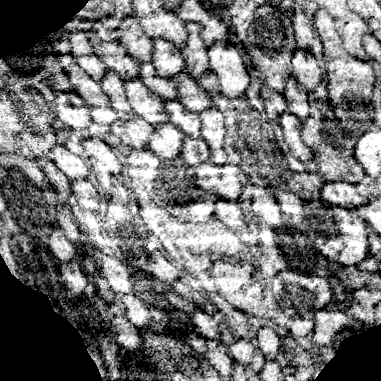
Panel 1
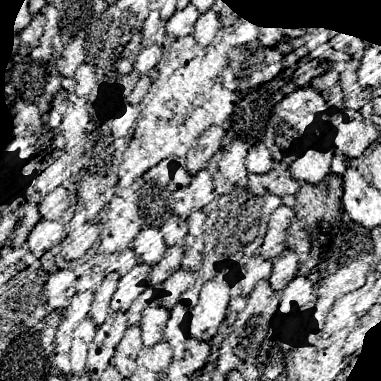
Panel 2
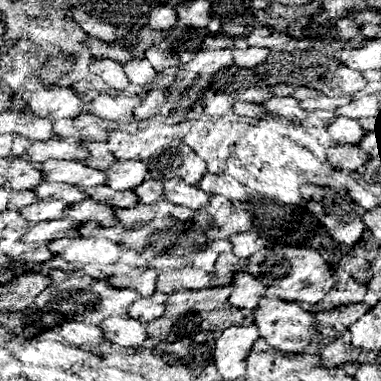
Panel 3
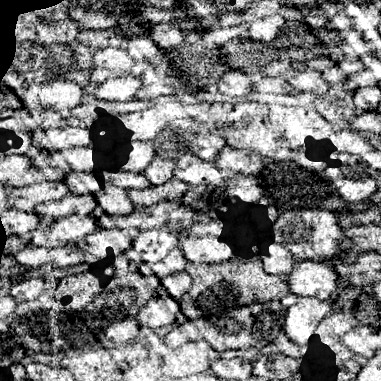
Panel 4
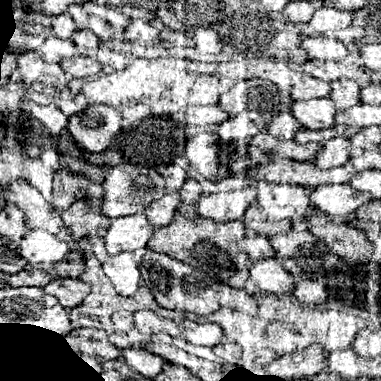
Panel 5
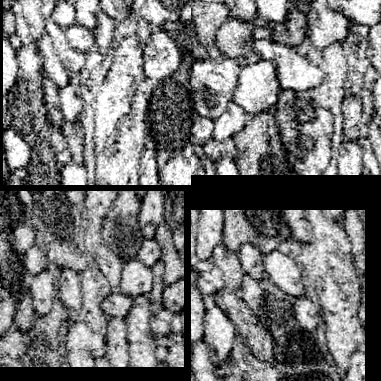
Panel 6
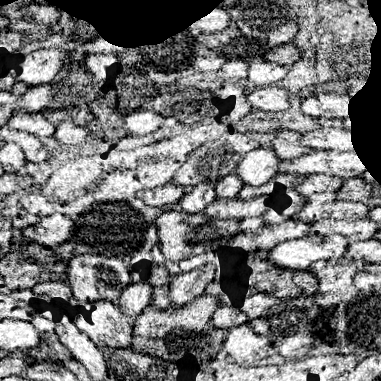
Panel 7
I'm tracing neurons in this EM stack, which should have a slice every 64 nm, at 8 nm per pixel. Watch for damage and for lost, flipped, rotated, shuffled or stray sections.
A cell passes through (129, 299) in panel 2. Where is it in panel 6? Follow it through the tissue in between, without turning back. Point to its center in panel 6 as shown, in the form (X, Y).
(142, 343)

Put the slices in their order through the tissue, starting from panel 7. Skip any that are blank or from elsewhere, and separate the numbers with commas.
7, 6, 5, 4, 3, 2, 1

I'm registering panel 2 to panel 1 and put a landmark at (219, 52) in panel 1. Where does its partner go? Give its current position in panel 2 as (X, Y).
(204, 320)

